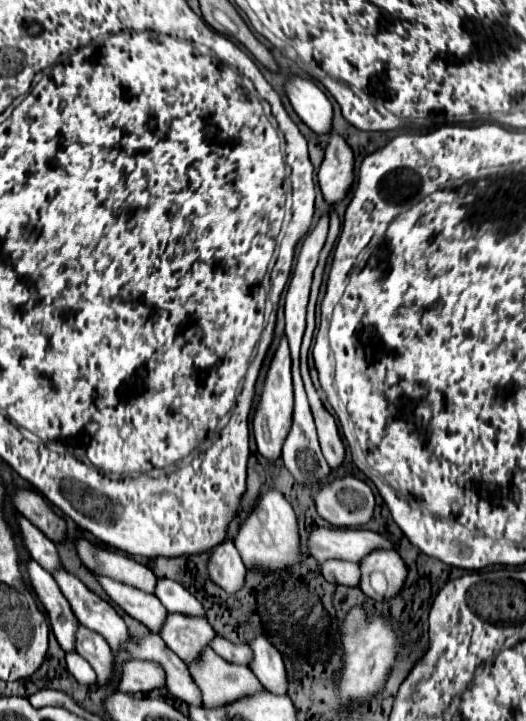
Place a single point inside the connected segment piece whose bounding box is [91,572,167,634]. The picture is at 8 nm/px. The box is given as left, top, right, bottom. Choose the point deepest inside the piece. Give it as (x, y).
(144, 607)

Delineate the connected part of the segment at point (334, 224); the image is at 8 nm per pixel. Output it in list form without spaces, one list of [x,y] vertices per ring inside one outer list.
[[[331,208],[329,212],[329,236],[327,236],[327,242],[319,254],[319,262],[317,262],[317,268],[315,268],[315,276],[313,276],[313,286],[311,286],[311,298],[309,298],[309,306],[307,306],[307,330],[305,330],[305,336],[303,336],[303,346],[301,346],[301,376],[303,376],[303,382],[305,382],[305,390],[307,390],[307,396],[309,396],[309,404],[311,404],[311,412],[313,412],[313,418],[315,418],[315,426],[317,426],[317,434],[319,434],[319,444],[321,444],[321,450],[323,450],[323,456],[325,460],[331,464],[331,468],[337,468],[341,462],[343,462],[343,454],[345,454],[345,448],[343,448],[343,442],[341,442],[341,436],[339,436],[339,430],[337,430],[337,424],[335,424],[335,418],[327,412],[327,408],[323,406],[315,386],[313,386],[313,380],[309,376],[309,368],[307,368],[307,352],[309,352],[309,344],[311,344],[311,338],[313,338],[313,330],[315,330],[315,302],[317,302],[317,294],[319,294],[319,288],[321,288],[321,282],[323,282],[323,270],[325,270],[325,260],[329,256],[329,250],[333,248],[337,236],[339,236],[339,216],[335,212],[335,208]]]

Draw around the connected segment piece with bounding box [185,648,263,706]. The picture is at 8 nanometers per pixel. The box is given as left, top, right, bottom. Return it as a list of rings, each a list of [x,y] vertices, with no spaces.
[[[203,648],[195,660],[185,664],[193,682],[201,690],[205,704],[229,704],[233,696],[253,692],[253,688],[263,688],[247,666],[227,662],[211,648]]]

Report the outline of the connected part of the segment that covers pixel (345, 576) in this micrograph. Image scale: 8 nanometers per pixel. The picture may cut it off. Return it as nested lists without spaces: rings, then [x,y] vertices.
[[[327,560],[321,564],[321,574],[331,584],[359,586],[359,568],[355,562],[345,560]]]

